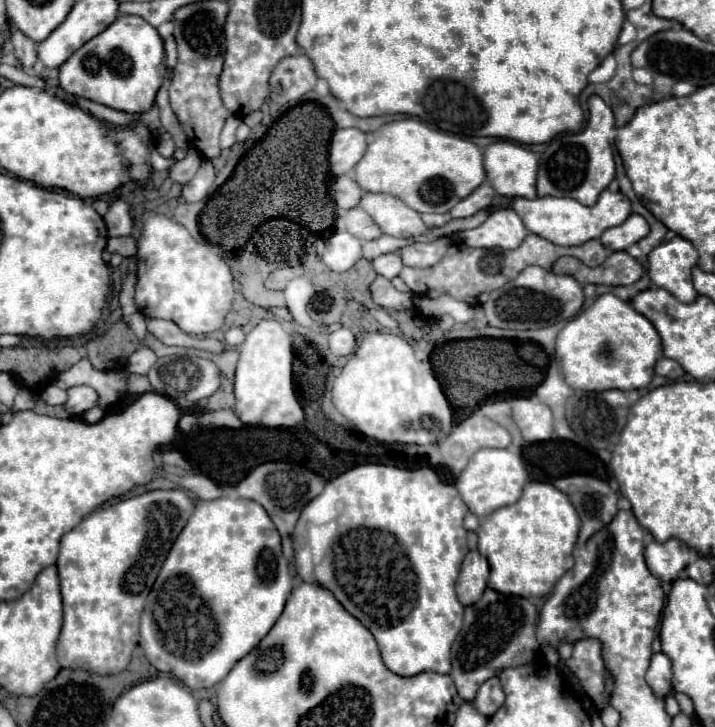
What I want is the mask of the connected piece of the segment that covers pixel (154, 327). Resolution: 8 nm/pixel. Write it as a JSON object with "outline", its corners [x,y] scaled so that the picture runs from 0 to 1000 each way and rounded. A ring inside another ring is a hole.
{"outline":[[[203,436],[203,444],[206,444],[206,455],[220,461],[220,466],[228,469],[231,475],[250,475],[250,477],[267,477],[267,480],[284,480],[284,483],[292,483],[292,475],[295,475],[295,483],[309,483],[306,469],[292,469],[292,464],[284,464],[284,466],[267,464],[256,458],[242,442]]]}

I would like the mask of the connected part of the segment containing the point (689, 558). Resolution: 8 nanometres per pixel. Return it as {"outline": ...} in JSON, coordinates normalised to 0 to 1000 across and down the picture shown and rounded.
{"outline":[[[947,741],[930,747],[908,747],[902,752],[902,772],[910,788],[924,799],[941,799],[958,780],[976,768],[975,759]]]}

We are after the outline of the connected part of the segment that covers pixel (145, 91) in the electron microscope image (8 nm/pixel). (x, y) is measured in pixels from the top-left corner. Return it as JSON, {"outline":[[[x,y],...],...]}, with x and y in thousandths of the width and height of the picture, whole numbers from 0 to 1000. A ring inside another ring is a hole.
{"outline":[[[166,21],[144,45],[122,56],[83,92],[83,117],[108,133],[175,155],[203,155],[231,103],[231,67],[220,40],[192,21]]]}

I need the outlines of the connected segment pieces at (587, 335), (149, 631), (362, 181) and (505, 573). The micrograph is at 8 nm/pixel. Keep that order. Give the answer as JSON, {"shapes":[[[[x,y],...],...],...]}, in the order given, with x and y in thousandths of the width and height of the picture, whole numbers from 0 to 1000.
{"shapes":[[[[857,403],[838,406],[818,428],[793,442],[779,461],[776,491],[790,524],[813,538],[899,535],[913,519],[916,497],[924,491],[924,464],[897,431]]],[[[320,684],[278,689],[206,818],[194,890],[220,923],[242,928],[264,948],[298,945],[376,871],[396,843],[407,810],[404,774],[393,761],[390,730],[362,692]]],[[[551,157],[524,161],[547,161],[547,169],[538,169],[536,175],[530,175],[524,183],[516,186],[513,208],[494,232],[494,246],[508,263],[550,268],[575,287],[580,287],[583,293],[625,293],[634,282],[639,282],[648,271],[653,271],[653,265],[659,265],[678,249],[676,210],[656,188],[622,183],[600,169],[586,166],[580,160]]],[[[743,662],[723,692],[695,700],[670,722],[670,761],[684,772],[684,807],[703,818],[759,821],[782,794],[799,783],[799,750],[804,752],[813,717],[796,684],[771,664]]]]}

